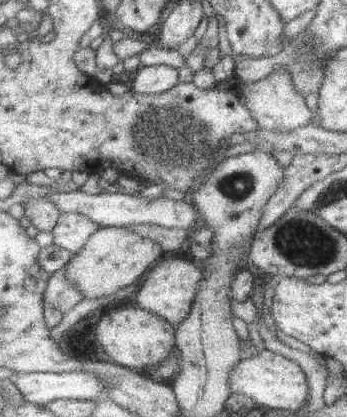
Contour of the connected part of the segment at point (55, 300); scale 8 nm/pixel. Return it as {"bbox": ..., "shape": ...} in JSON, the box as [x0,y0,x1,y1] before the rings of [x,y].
{"bbox":[45,266,84,312],"shape":[[[67,266],[55,272],[49,280],[45,294],[45,306],[59,308],[62,312],[72,310],[79,302],[84,300],[84,295],[73,285],[65,275]]]}

